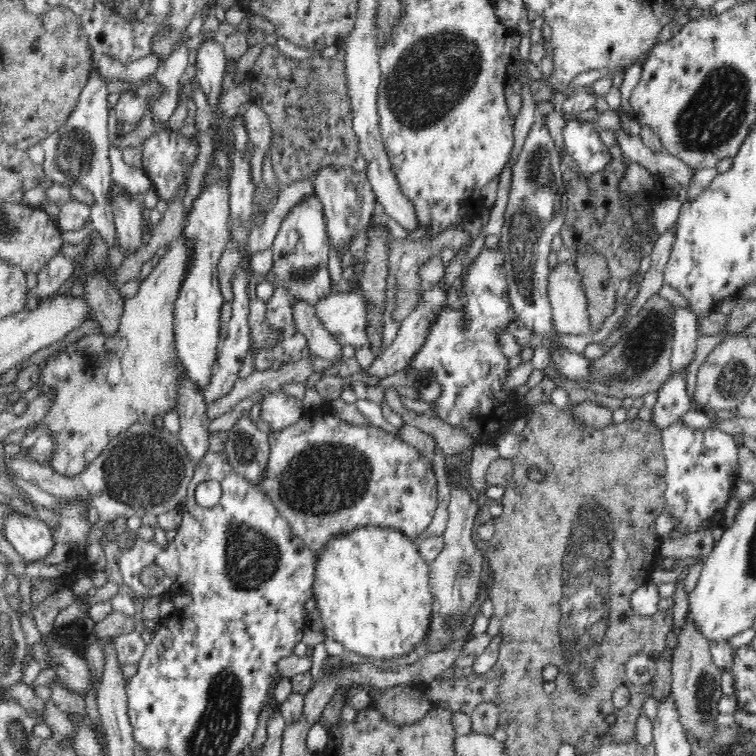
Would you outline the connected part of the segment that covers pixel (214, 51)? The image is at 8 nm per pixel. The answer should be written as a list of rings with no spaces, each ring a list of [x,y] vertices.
[[[216,37],[206,41],[197,50],[195,78],[198,79],[199,88],[212,108],[218,106],[222,96],[222,80],[226,74],[226,62],[222,45]]]

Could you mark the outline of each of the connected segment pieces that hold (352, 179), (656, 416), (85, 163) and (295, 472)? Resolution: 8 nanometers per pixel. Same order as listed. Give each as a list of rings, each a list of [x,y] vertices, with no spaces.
[[[330,168],[314,174],[314,195],[322,202],[327,232],[332,249],[342,258],[351,247],[358,232],[366,229],[372,220],[377,199],[365,173],[359,174],[354,169],[334,171]]]
[[[686,369],[672,371],[670,380],[666,380],[656,391],[656,404],[652,406],[652,424],[662,430],[671,424],[680,422],[683,414],[694,409],[686,391]]]
[[[93,52],[94,68],[79,94],[77,106],[56,131],[42,140],[40,147],[45,152],[43,172],[46,172],[46,179],[68,187],[85,187],[95,199],[95,204],[90,207],[94,234],[102,237],[106,245],[118,247],[113,206],[108,199],[112,183],[111,163],[108,157],[108,146],[111,142],[108,139],[108,89],[107,83],[98,75],[98,57],[99,55]]]
[[[327,404],[304,408],[298,422],[280,431],[271,431],[269,446],[270,458],[256,488],[272,501],[292,533],[316,556],[320,556],[334,538],[354,532],[358,527],[388,527],[402,531],[408,539],[417,542],[438,508],[436,477],[429,456],[370,422],[350,424],[350,420],[334,416]]]

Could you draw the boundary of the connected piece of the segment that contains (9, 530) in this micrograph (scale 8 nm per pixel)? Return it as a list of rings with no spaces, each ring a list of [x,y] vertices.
[[[10,511],[3,522],[3,533],[23,562],[39,562],[54,548],[53,533],[37,516]]]

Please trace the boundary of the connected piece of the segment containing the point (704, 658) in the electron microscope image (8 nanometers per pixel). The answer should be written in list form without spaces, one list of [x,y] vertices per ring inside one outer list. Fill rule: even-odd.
[[[686,621],[677,634],[677,642],[672,658],[671,695],[680,714],[684,732],[691,732],[697,738],[697,744],[708,746],[710,742],[714,742],[718,731],[721,730],[717,724],[717,716],[720,714],[718,701],[725,695],[722,693],[722,683],[726,679],[726,674],[714,665],[710,642],[699,636],[695,628],[686,626]]]

